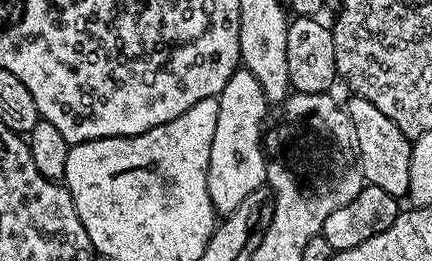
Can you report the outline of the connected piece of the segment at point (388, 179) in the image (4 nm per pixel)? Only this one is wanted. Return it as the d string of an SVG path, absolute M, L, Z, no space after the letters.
M358 97L348 98L345 113L351 119L355 134L357 162L362 178L372 187L385 189L394 199L402 200L409 189L409 157L411 156L412 140L377 105L369 105L369 101Z

